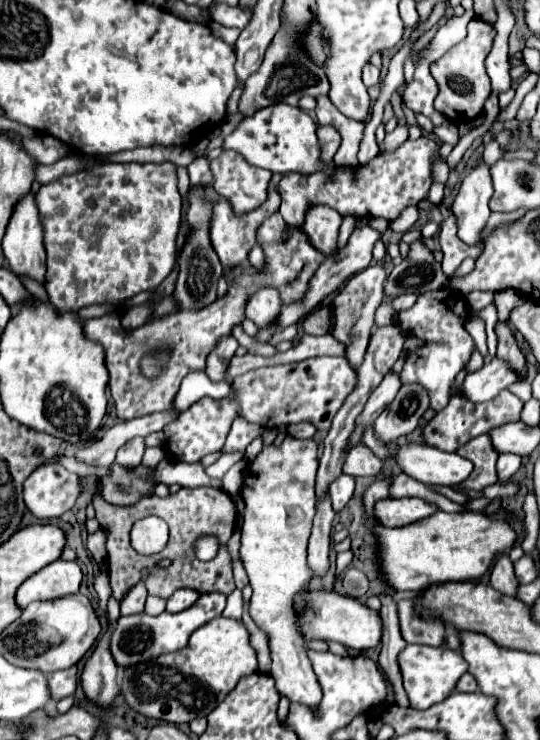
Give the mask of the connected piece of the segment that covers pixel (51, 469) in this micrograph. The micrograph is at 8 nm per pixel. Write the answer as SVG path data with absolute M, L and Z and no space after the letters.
M47 462L23 484L25 506L37 518L59 518L75 506L79 496L79 476L57 462Z

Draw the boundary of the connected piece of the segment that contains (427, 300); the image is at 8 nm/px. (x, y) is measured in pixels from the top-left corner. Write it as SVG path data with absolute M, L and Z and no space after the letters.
M445 286L441 290L425 292L417 298L417 302L397 314L397 324L405 334L417 336L423 344L415 350L415 356L425 362L425 368L403 368L401 370L401 384L419 384L423 390L429 392L429 410L439 412L449 402L449 386L461 368L467 364L469 356L473 354L473 338L465 330L465 322L469 318L469 304L461 292Z

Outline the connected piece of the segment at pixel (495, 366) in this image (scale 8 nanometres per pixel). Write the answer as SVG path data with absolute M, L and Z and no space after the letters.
M493 358L489 364L465 376L461 386L461 396L473 404L487 402L495 398L501 390L509 388L517 380L517 374L499 358Z

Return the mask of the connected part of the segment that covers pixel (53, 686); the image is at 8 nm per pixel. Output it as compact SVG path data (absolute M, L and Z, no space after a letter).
M77 666L47 674L49 694L51 694L51 700L55 702L59 702L65 696L71 696L75 692L75 684L77 684Z

